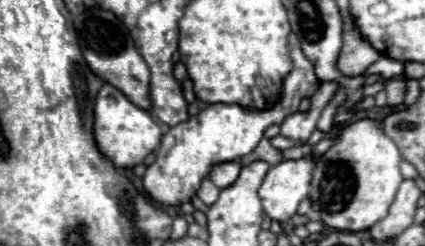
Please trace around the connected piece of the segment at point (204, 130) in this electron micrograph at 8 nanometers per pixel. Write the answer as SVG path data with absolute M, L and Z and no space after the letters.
M295 33L289 37L291 45L291 59L293 69L283 79L279 101L263 111L255 111L249 107L239 105L225 105L225 103L213 103L207 105L201 113L189 117L189 121L179 123L179 127L171 127L163 139L161 147L157 149L157 159L153 165L147 167L143 176L143 189L149 198L162 207L178 206L183 201L189 201L191 195L197 193L199 181L207 177L209 169L223 161L235 161L251 153L257 143L263 139L263 133L273 123L283 123L287 115L293 115L299 111L299 103L305 97L311 97L319 89L319 79L315 75L313 63L303 55L299 47L299 39Z

